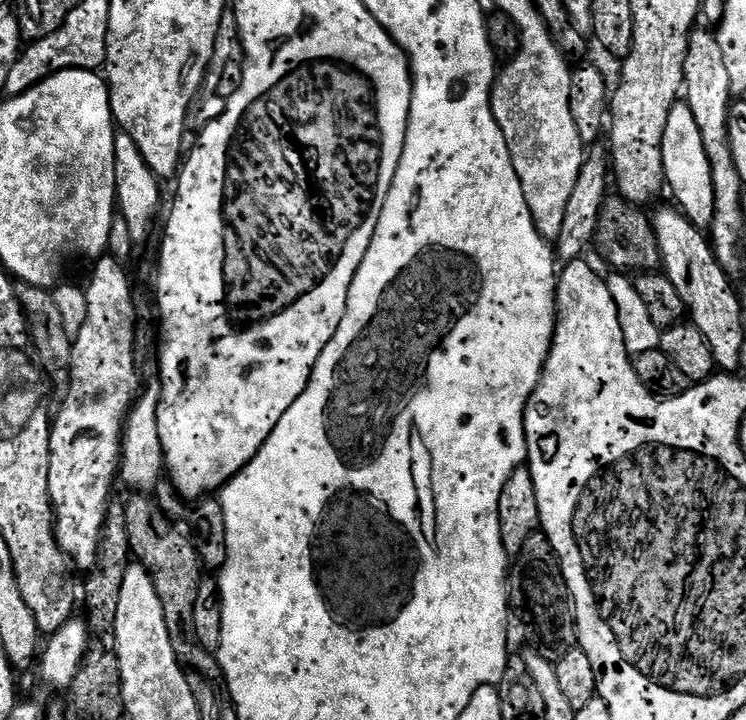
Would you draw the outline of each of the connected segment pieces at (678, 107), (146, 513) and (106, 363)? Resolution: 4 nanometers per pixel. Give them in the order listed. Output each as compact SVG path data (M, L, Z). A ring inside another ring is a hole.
M677 102L670 110L670 118L666 118L666 134L662 134L662 162L664 163L664 179L667 191L672 191L675 203L685 218L701 230L711 229L714 218L714 182L710 162L706 158L706 146L702 146L702 130L698 130L698 122L686 102Z
M132 494L132 497L127 497L124 509L126 534L130 538L135 563L147 570L154 582L154 590L158 590L158 599L162 602L162 614L166 614L166 630L170 634L170 646L174 646L174 654L185 669L203 676L208 684L223 685L224 675L219 659L206 651L202 642L198 642L198 634L194 634L194 602L198 602L198 586L202 579L202 565L195 540L183 527L173 523L151 495Z
M105 254L99 259L95 261L96 269L92 272L92 281L89 284L86 284L86 291L88 293L88 321L86 322L86 326L82 326L82 330L72 341L72 377L70 378L70 382L66 386L66 391L68 392L64 396L64 401L60 404L60 413L55 413L54 419L51 421L52 425L52 433L50 434L50 498L52 499L52 515L56 521L56 541L58 542L58 546L61 550L63 550L64 555L68 557L69 561L73 565L76 564L80 568L84 568L83 570L92 570L95 569L96 566L96 555L98 554L98 550L100 549L100 535L102 534L102 530L104 529L104 519L106 518L106 514L108 513L108 506L110 501L113 499L114 493L112 493L112 483L117 483L118 480L118 469L120 467L120 442L124 435L124 422L128 419L129 409L132 407L134 403L134 397L138 392L138 384L136 388L136 367L138 367L138 361L136 359L136 330L138 327L138 321L136 321L136 304L132 301L132 284L128 281L128 268L125 265L120 264L118 261L114 259L112 255Z

